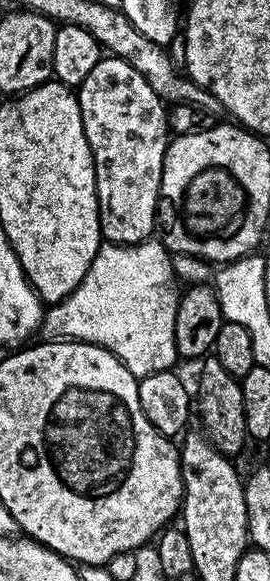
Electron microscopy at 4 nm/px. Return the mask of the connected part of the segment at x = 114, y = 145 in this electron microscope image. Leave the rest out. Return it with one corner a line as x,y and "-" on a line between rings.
108,54
90,70
90,75
86,77
86,82
82,82
78,89
80,98
80,109
82,110
82,126
86,130
86,138
90,142
90,150
94,158
96,167
96,193
100,203
100,234
109,244
141,244
143,240
149,239
157,231
158,221
156,219
156,204
160,201
160,183
162,182
162,166
164,165
164,155
170,143
170,129
168,127
168,112
165,101
160,99
154,90
150,90
150,82
130,62
122,62
118,57

